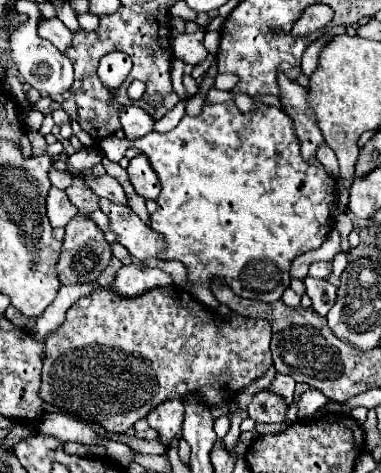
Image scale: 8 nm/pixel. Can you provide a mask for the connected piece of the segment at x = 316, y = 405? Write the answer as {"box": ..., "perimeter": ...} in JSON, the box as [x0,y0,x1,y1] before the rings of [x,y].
{"box":[299,388,329,420],"perimeter":[[[309,388],[303,396],[301,396],[301,400],[299,400],[299,418],[303,418],[303,420],[309,420],[317,410],[321,410],[323,406],[327,406],[329,404],[329,400],[327,400],[327,396],[323,396],[319,390],[315,390],[315,388]]]}

